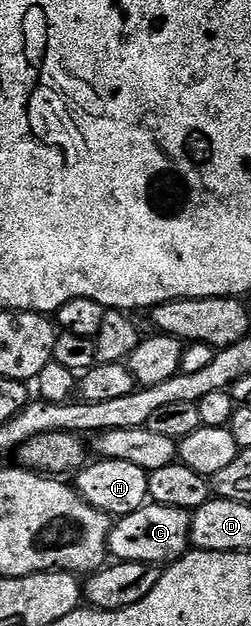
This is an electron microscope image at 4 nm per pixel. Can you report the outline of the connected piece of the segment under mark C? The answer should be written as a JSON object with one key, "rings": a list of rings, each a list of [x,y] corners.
{"rings":[[[149,503],[138,511],[119,518],[108,537],[109,554],[116,561],[133,561],[167,566],[189,552],[192,545],[192,513],[178,507]]]}

